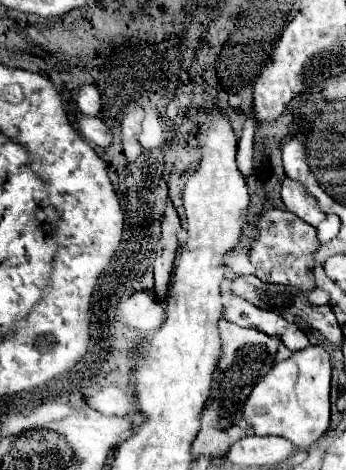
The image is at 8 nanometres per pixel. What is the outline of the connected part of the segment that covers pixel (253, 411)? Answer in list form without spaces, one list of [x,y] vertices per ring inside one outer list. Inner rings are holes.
[[[308,346],[306,350],[294,352],[288,360],[274,364],[272,370],[258,380],[242,410],[244,422],[256,436],[282,436],[298,448],[312,446],[330,426],[330,354],[322,346]]]

